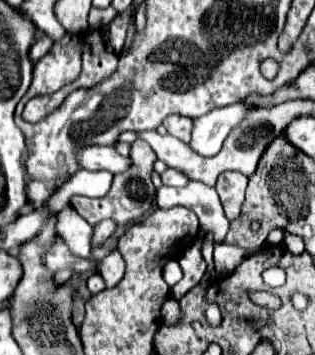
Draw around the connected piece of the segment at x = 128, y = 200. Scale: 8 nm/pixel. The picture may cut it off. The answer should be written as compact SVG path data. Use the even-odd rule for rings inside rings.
M136 139L132 143L130 149L130 159L132 159L132 167L128 171L122 173L122 191L108 191L106 197L100 199L90 199L90 197L72 197L72 207L94 227L96 223L100 223L102 219L114 219L118 225L126 225L130 221L138 221L142 219L150 207L152 207L152 199L154 199L154 185L150 179L150 171L152 165L156 161L156 153L150 149L150 145L142 139Z

